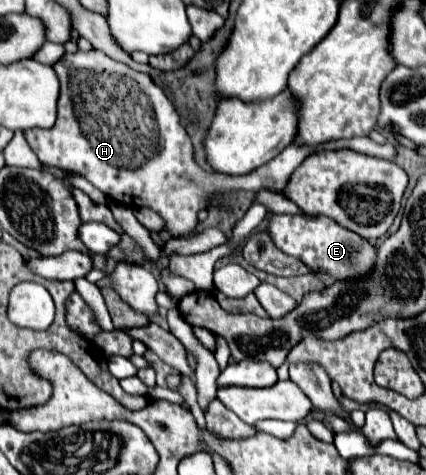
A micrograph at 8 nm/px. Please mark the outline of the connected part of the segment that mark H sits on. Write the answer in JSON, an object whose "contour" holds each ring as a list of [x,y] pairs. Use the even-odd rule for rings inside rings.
{"contour":[[[78,50],[76,54],[66,54],[60,62],[54,64],[54,70],[62,86],[58,98],[58,120],[48,130],[24,130],[24,138],[32,152],[42,164],[56,166],[60,170],[86,178],[118,204],[156,210],[166,220],[168,232],[174,236],[196,228],[198,212],[206,208],[208,196],[236,190],[268,190],[282,194],[284,186],[288,184],[288,176],[292,176],[296,166],[300,166],[300,162],[314,152],[350,148],[386,160],[392,160],[396,154],[392,144],[376,144],[366,136],[318,146],[292,142],[274,160],[248,176],[214,174],[198,168],[194,162],[194,148],[184,126],[180,124],[180,116],[150,76],[130,70],[100,50]]]}

